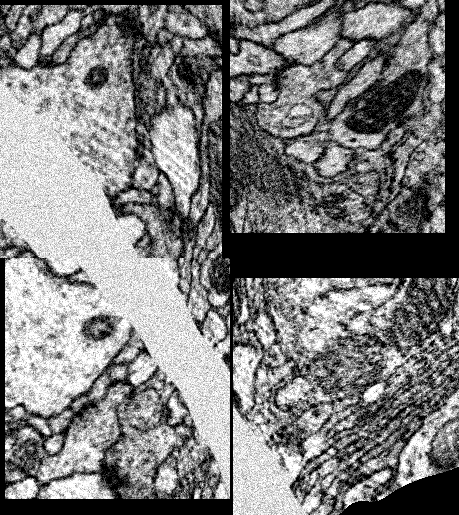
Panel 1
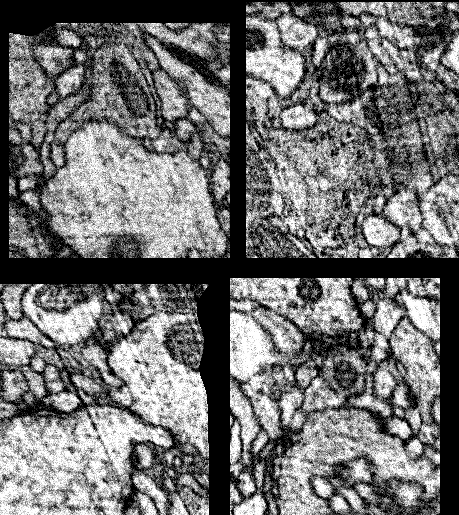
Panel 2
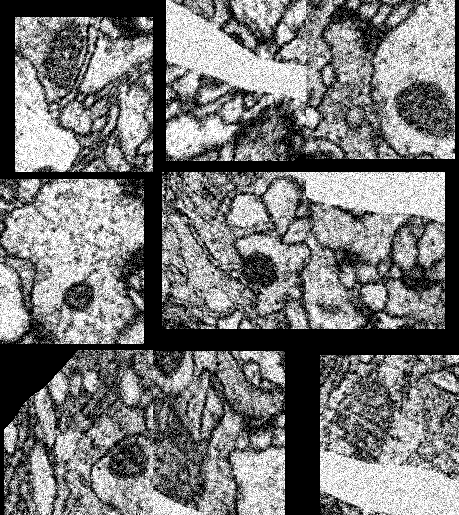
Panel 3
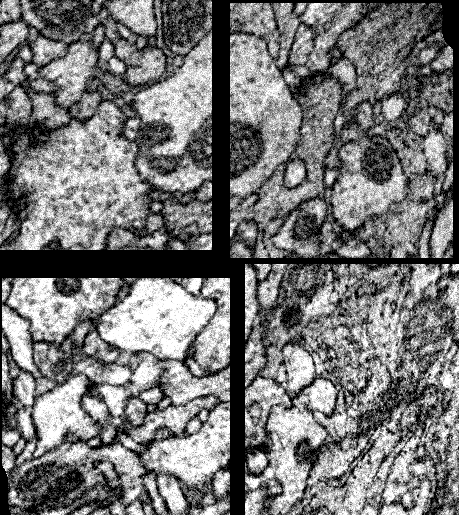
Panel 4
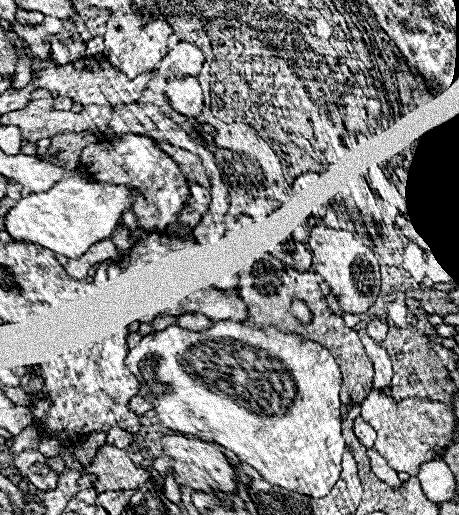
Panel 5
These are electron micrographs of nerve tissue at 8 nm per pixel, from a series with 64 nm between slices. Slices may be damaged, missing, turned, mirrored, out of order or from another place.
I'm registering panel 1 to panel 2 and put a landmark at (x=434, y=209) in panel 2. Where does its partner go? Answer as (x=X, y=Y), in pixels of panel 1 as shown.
(x=291, y=128)

